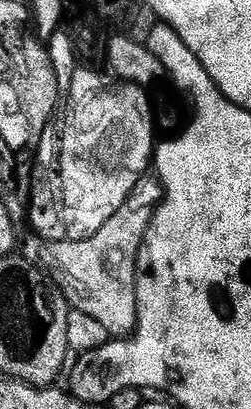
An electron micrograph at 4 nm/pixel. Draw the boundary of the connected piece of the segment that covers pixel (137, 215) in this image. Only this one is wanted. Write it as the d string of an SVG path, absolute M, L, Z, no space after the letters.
M139 195L132 196L127 204L93 235L84 241L65 240L62 244L44 244L43 259L59 276L67 292L65 301L72 310L97 319L101 327L115 339L123 339L134 333L137 323L137 291L135 276L139 255L147 240L146 220L143 217L143 201Z

